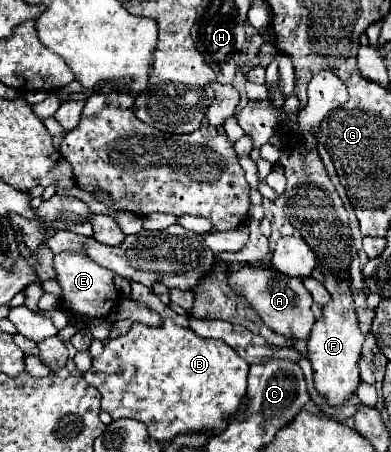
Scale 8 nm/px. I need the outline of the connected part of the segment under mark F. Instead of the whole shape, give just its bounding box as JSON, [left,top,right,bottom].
[279,153,365,405]

